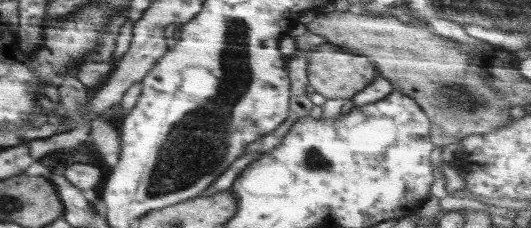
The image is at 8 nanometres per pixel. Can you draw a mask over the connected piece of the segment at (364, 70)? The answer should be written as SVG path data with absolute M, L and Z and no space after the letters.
M328 41L309 52L307 63L309 85L314 87L316 93L320 93L327 99L351 99L370 85L377 75L373 60L364 55L349 53Z

